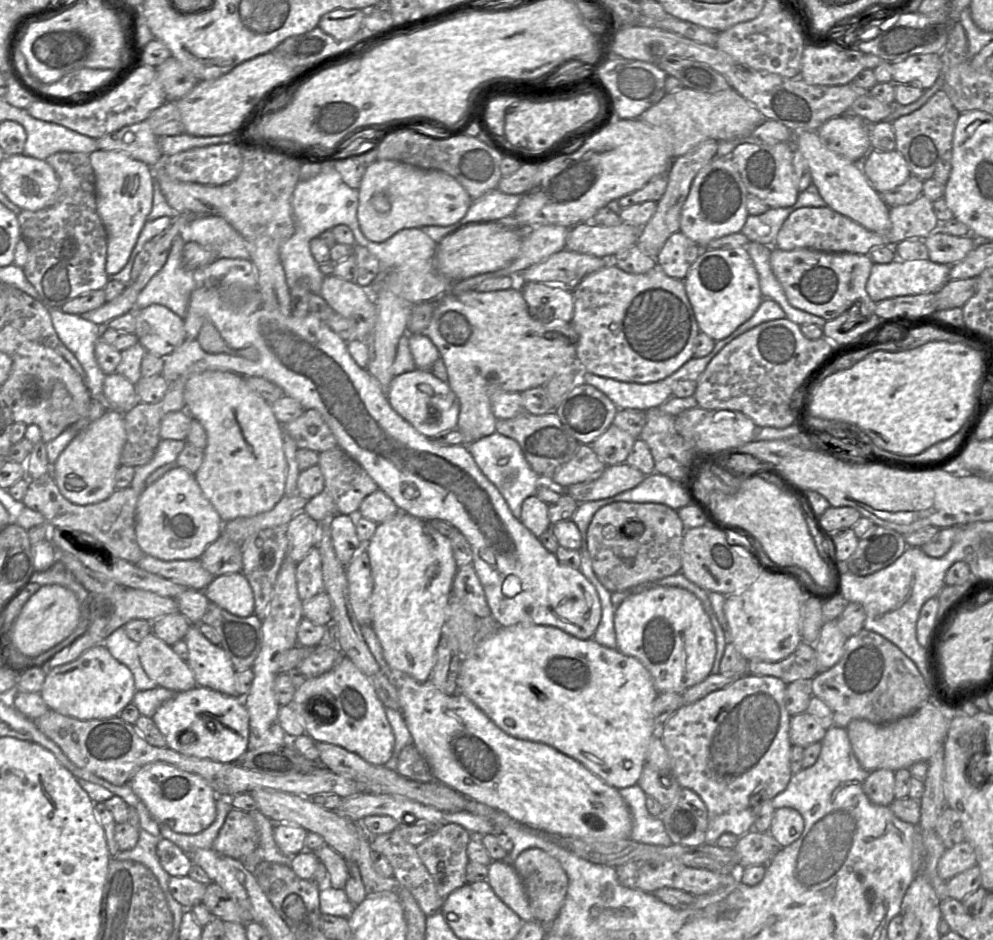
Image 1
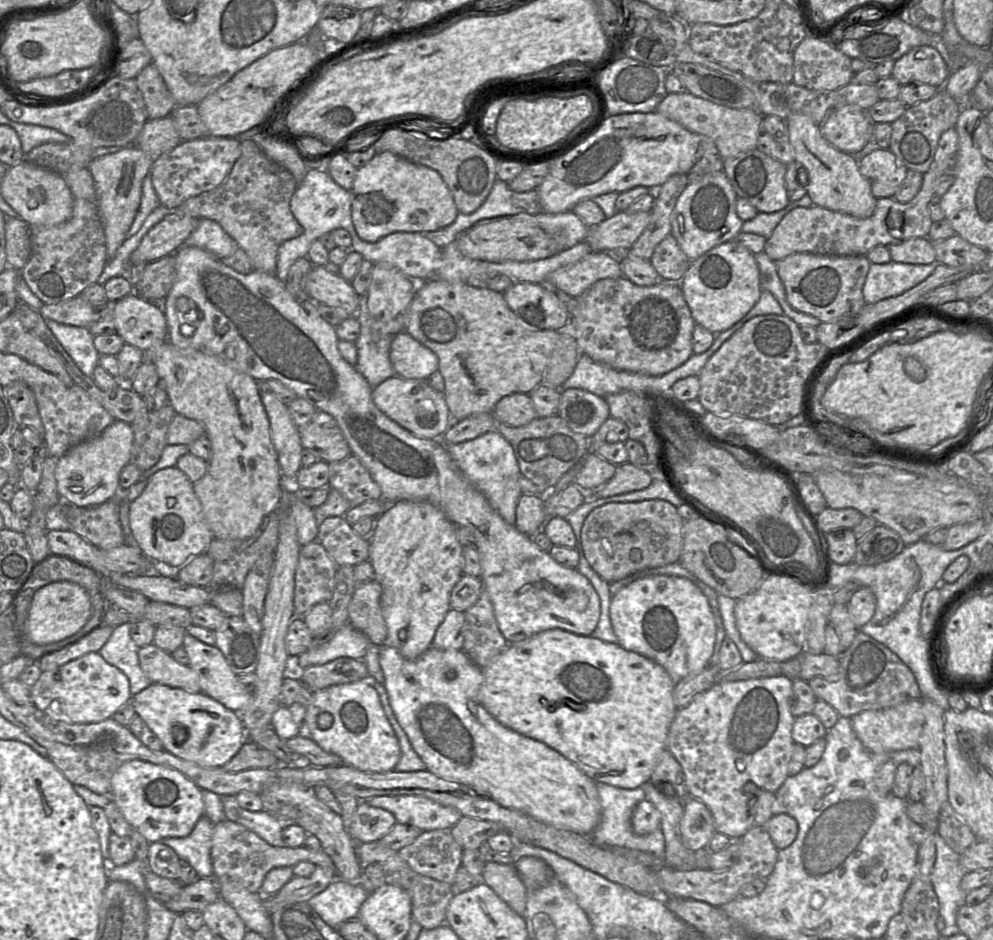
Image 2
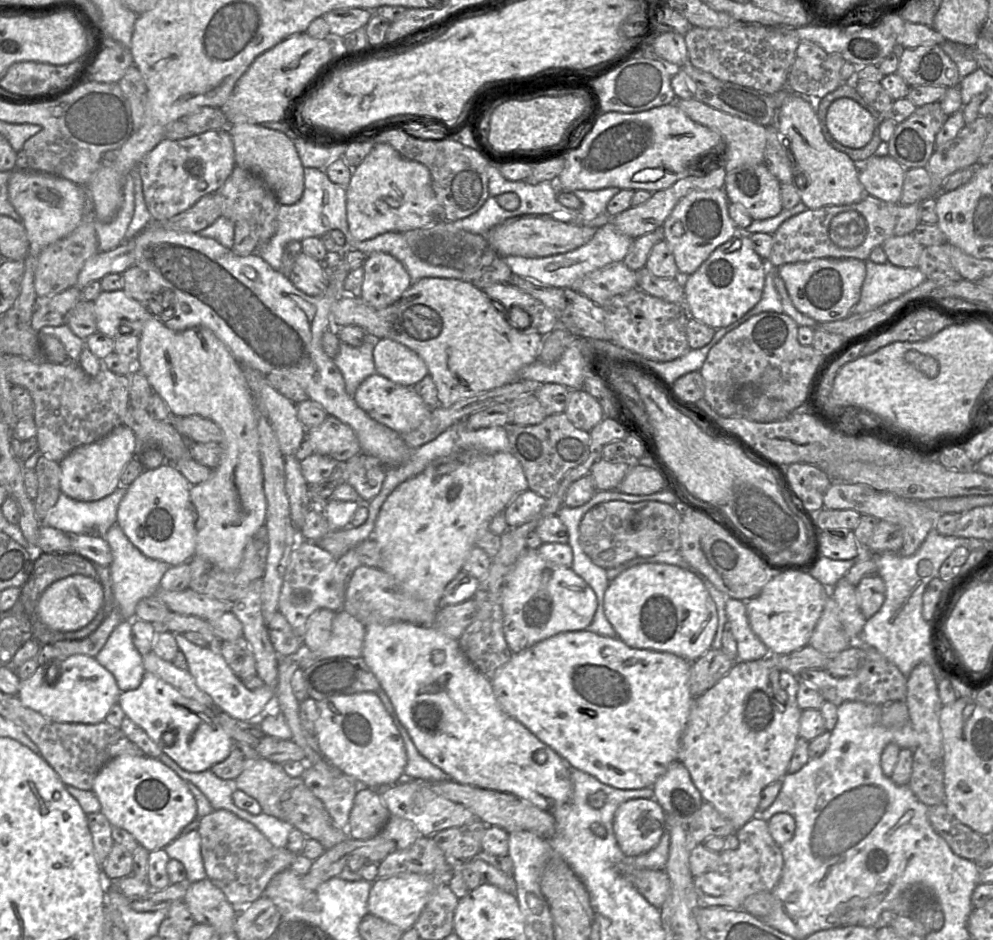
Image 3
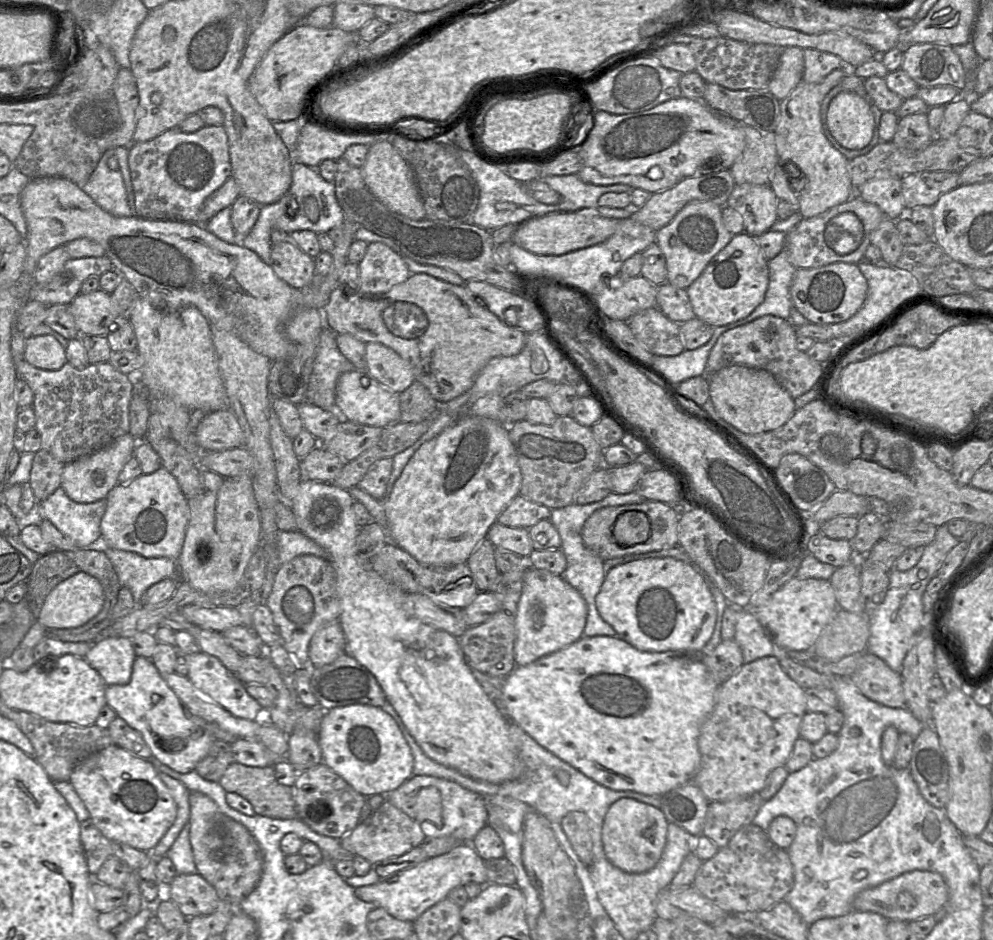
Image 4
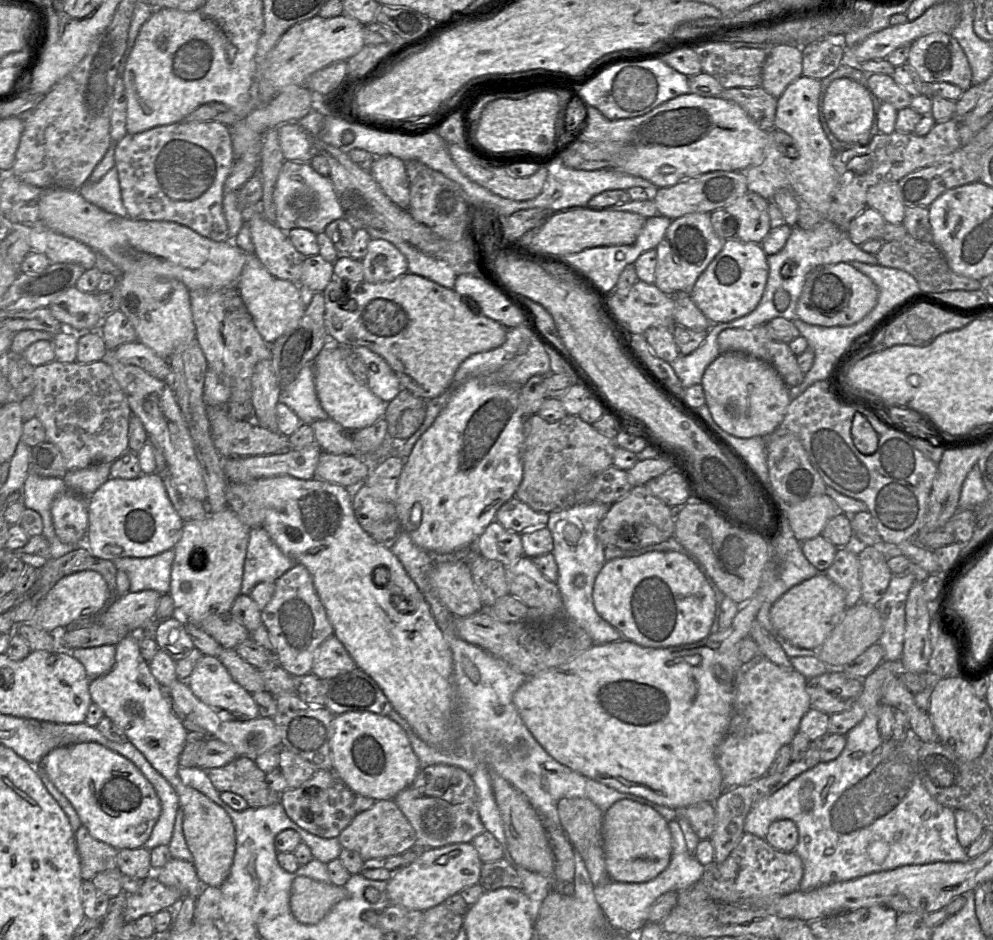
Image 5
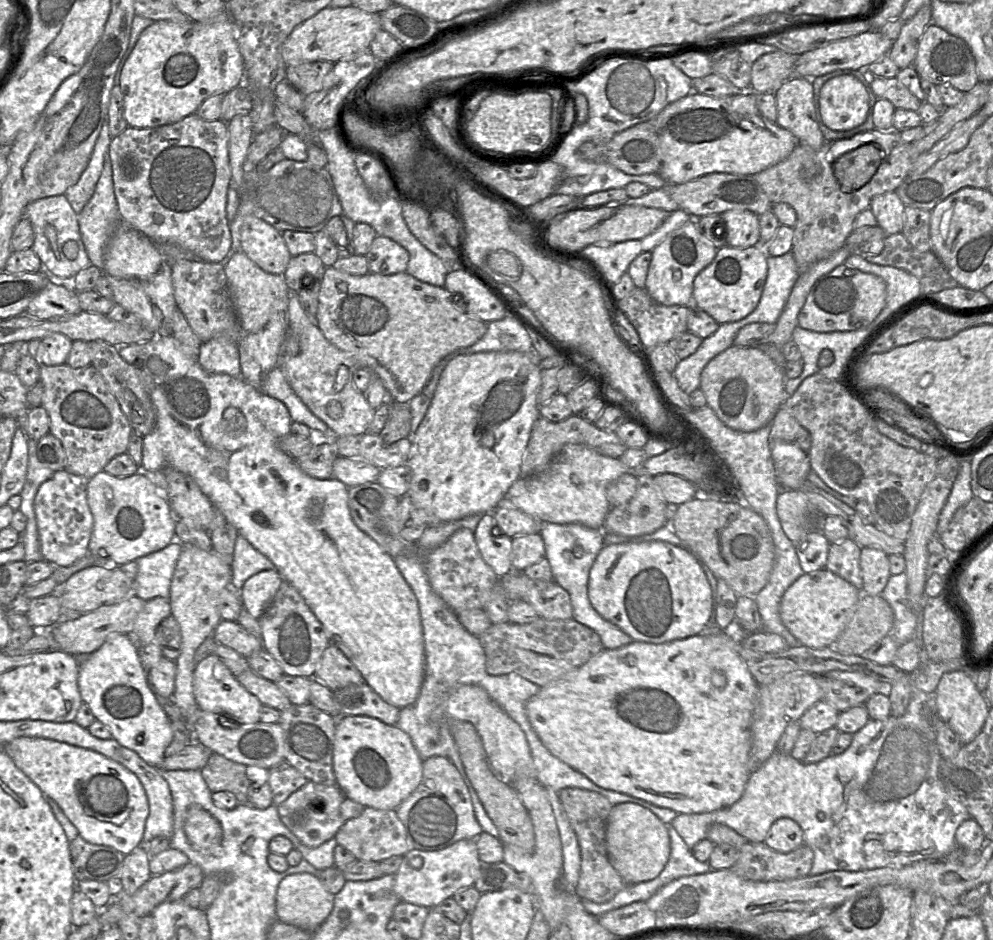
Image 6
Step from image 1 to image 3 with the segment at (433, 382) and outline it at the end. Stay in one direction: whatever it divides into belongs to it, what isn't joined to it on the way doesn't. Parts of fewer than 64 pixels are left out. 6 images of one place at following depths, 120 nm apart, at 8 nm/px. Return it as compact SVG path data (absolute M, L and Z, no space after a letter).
M377 373L367 377L360 384L354 392L353 398L357 405L373 420L400 434L418 428L433 409L426 405L413 387L396 384Z

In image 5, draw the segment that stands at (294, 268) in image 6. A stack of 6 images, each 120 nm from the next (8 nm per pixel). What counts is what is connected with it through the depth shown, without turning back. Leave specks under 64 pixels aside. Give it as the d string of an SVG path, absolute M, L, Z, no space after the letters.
M317 254L304 259L298 284L302 290L323 293L333 277L333 263L326 261Z

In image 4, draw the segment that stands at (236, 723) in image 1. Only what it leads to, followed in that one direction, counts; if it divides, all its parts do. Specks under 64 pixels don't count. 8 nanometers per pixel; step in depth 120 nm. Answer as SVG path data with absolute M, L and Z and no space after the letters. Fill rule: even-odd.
M136 655L130 681L124 685L107 685L105 697L107 705L114 709L117 716L141 733L152 755L178 773L192 772L208 755L216 739L208 730L207 722L191 714L181 703L151 659ZM163 738L170 742L162 745L160 739Z

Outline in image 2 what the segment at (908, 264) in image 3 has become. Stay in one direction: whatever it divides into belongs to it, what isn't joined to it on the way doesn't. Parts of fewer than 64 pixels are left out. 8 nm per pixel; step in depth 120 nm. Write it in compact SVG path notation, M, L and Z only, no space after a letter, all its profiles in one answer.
M911 238L887 246L891 260L898 263L930 264L936 262L933 242L928 238Z

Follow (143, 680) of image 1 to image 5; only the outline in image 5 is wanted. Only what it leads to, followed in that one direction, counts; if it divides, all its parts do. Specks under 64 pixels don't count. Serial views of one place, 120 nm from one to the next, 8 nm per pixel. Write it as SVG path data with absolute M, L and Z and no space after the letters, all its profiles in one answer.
M106 644L89 648L77 648L72 655L79 660L90 679L107 674L115 663L116 645Z

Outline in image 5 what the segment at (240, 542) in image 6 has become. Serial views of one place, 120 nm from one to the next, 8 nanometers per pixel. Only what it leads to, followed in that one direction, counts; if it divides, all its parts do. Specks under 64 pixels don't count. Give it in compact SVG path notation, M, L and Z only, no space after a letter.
M263 527L252 528L244 562L241 593L249 595L260 582L275 582L296 563L285 555Z

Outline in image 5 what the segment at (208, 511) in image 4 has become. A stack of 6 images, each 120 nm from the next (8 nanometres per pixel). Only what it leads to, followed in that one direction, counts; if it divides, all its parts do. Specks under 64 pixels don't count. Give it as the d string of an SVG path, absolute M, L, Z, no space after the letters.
M230 508L209 514L201 520L190 520L184 523L181 537L174 547L175 558L168 594L175 606L173 617L182 624L189 622L201 625L201 622L210 615L229 612L235 599L241 593L244 562L251 528L245 525Z

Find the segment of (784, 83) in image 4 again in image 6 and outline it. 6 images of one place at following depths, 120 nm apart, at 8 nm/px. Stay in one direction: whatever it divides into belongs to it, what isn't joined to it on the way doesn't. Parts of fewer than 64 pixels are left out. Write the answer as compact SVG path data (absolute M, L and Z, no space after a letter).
M777 50L775 52L767 53L758 58L754 63L752 63L751 68L751 85L750 89L756 93L773 93L781 87L781 85L790 78L804 78L804 77L793 77L793 66L796 62L796 58L800 55L788 54L782 50Z

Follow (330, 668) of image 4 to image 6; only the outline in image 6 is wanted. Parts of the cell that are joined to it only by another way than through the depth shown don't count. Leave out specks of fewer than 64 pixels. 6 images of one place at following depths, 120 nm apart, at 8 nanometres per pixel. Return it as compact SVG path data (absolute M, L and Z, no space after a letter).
M365 681L333 691L341 716L362 715L396 725L400 709L384 701Z

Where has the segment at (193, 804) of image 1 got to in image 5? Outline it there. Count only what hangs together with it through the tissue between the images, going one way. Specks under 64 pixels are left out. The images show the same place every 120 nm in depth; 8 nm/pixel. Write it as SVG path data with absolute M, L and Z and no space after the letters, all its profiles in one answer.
M83 742L52 749L42 758L38 769L70 801L93 838L118 850L144 847L160 816L161 804L152 784L129 759L99 743Z

